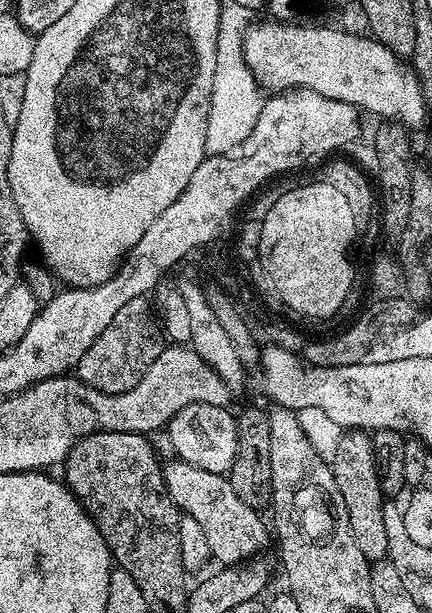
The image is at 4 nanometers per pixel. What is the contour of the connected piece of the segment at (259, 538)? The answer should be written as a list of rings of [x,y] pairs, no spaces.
[[[178,460],[168,461],[163,467],[163,479],[167,495],[173,500],[173,504],[184,515],[187,514],[193,521],[199,525],[199,530],[203,533],[203,538],[207,541],[207,550],[223,566],[238,566],[246,563],[248,560],[262,555],[263,549],[267,546],[267,534],[269,538],[269,526],[259,519],[260,511],[254,506],[245,504],[237,492],[233,492],[233,484],[227,474],[218,474],[217,472],[205,472],[188,462]]]

